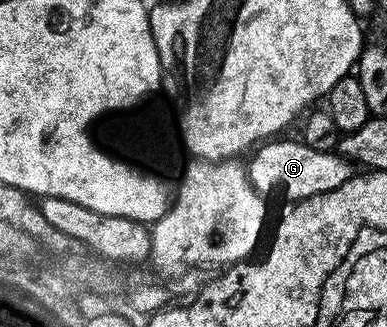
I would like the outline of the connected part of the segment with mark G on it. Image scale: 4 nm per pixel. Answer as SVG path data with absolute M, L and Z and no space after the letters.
M271 138L269 141L263 142L249 156L249 158L251 157L248 159L250 184L264 197L270 197L273 191L287 195L290 201L316 197L320 193L340 189L340 185L344 185L344 181L348 181L355 175L355 164L333 150L321 152L319 149L309 148L306 143L297 138L296 140L286 138Z

